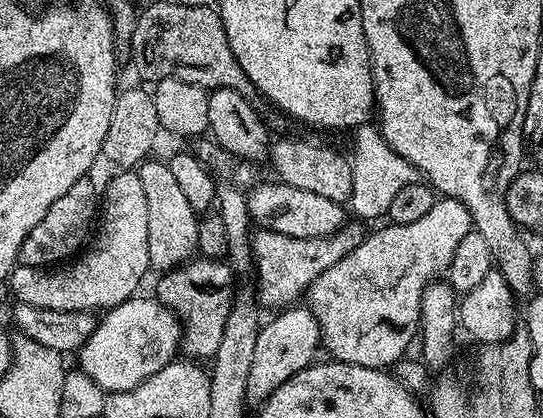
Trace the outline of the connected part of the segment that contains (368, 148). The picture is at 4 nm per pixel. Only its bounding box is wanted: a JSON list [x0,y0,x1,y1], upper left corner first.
[348,123,420,222]

